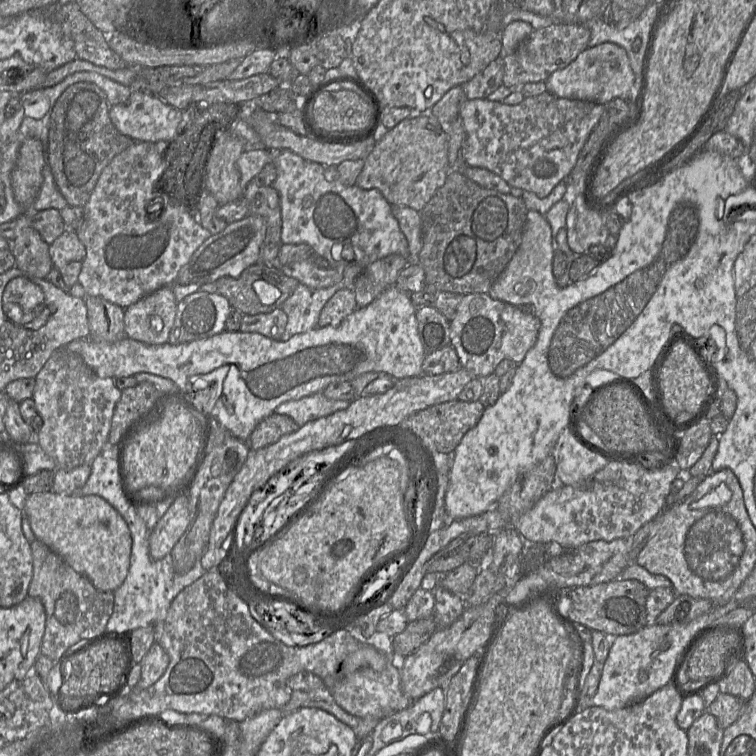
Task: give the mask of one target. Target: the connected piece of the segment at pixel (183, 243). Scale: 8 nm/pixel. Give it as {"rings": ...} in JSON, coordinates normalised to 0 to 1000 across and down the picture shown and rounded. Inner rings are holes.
{"rings":[[[179,187],[173,193],[149,209],[149,212],[135,226],[128,243],[119,258],[114,271],[104,276],[104,291],[101,294],[99,308],[114,329],[114,337],[108,347],[107,360],[103,365],[103,373],[112,382],[115,392],[136,394],[163,409],[179,402],[189,393],[202,388],[204,385],[217,380],[228,378],[237,364],[238,357],[253,343],[259,331],[280,312],[249,278],[225,263],[217,253],[208,253],[212,243],[218,242],[217,229],[220,225],[220,213],[217,201],[218,190],[205,190],[198,188]]]}

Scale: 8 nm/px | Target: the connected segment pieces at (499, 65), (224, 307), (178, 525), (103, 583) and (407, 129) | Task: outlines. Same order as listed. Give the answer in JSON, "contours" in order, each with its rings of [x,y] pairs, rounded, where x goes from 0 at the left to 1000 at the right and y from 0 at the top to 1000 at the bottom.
{"contours":[[[[661,73],[643,90],[611,112],[616,126],[616,132],[632,130],[643,131],[647,124],[665,112],[665,99],[667,75]]],[[[262,385],[246,392],[234,399],[222,454],[245,455],[295,439],[306,409],[303,398],[288,389]]],[[[250,655],[239,656],[225,665],[218,680],[200,702],[197,729],[210,741],[225,733],[250,696]]],[[[70,649],[37,655],[30,676],[49,714],[79,735],[101,757],[115,763],[136,782],[151,783],[168,763],[172,750],[175,710],[160,680],[130,655],[77,653]]],[[[570,151],[540,155],[511,173],[481,212],[470,245],[500,250],[517,271],[540,272],[556,280],[595,228],[593,185]]]]}

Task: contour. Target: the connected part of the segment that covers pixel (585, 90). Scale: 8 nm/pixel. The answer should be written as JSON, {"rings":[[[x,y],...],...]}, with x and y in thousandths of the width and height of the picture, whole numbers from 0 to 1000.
{"rings":[[[810,56],[778,62],[745,91],[735,93],[722,106],[726,123],[751,131],[765,131],[802,138],[837,118],[841,101],[833,86],[828,66]]]}

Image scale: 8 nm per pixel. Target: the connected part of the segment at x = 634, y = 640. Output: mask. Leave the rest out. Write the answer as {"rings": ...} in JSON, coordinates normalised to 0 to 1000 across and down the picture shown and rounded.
{"rings":[[[967,794],[959,799],[946,799],[939,808],[905,825],[858,824],[848,833],[816,841],[808,853],[790,915],[782,926],[782,935],[795,935],[812,940],[841,931],[884,903],[899,886],[905,874],[905,861],[919,840],[933,832],[980,798]]]}

